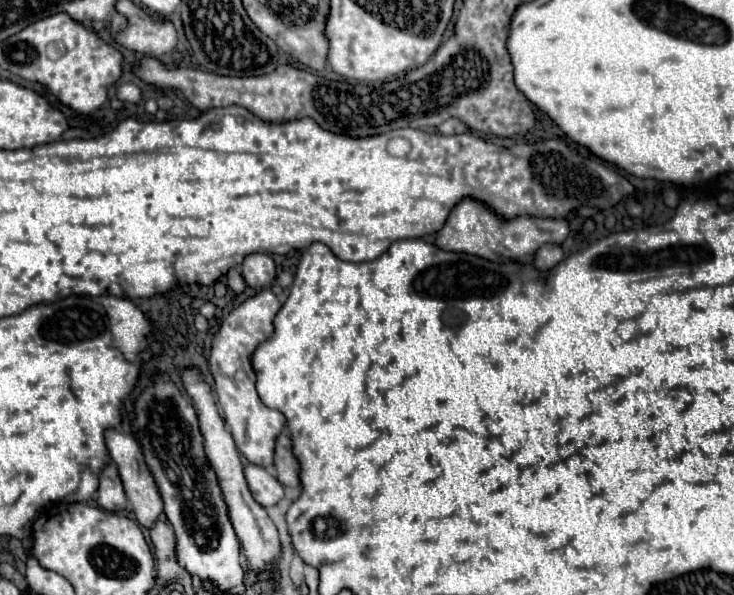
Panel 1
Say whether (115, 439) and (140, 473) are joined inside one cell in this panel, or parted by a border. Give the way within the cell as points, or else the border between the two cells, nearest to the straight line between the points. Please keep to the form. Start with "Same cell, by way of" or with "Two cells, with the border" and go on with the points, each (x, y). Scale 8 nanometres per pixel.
Same cell, by way of (129, 458)

